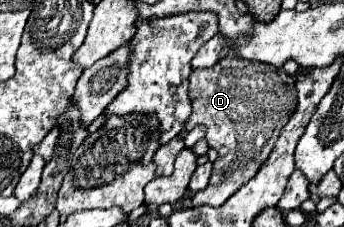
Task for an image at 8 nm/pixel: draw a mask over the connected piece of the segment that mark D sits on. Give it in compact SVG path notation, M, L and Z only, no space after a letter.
M230 53L208 69L192 69L192 115L188 117L184 133L194 125L206 125L206 141L218 151L210 183L194 195L194 205L220 207L260 171L282 125L286 125L298 105L296 79L288 79L286 73L282 73L282 77L284 79L276 79L276 73L268 73L266 65L240 59L236 53Z

